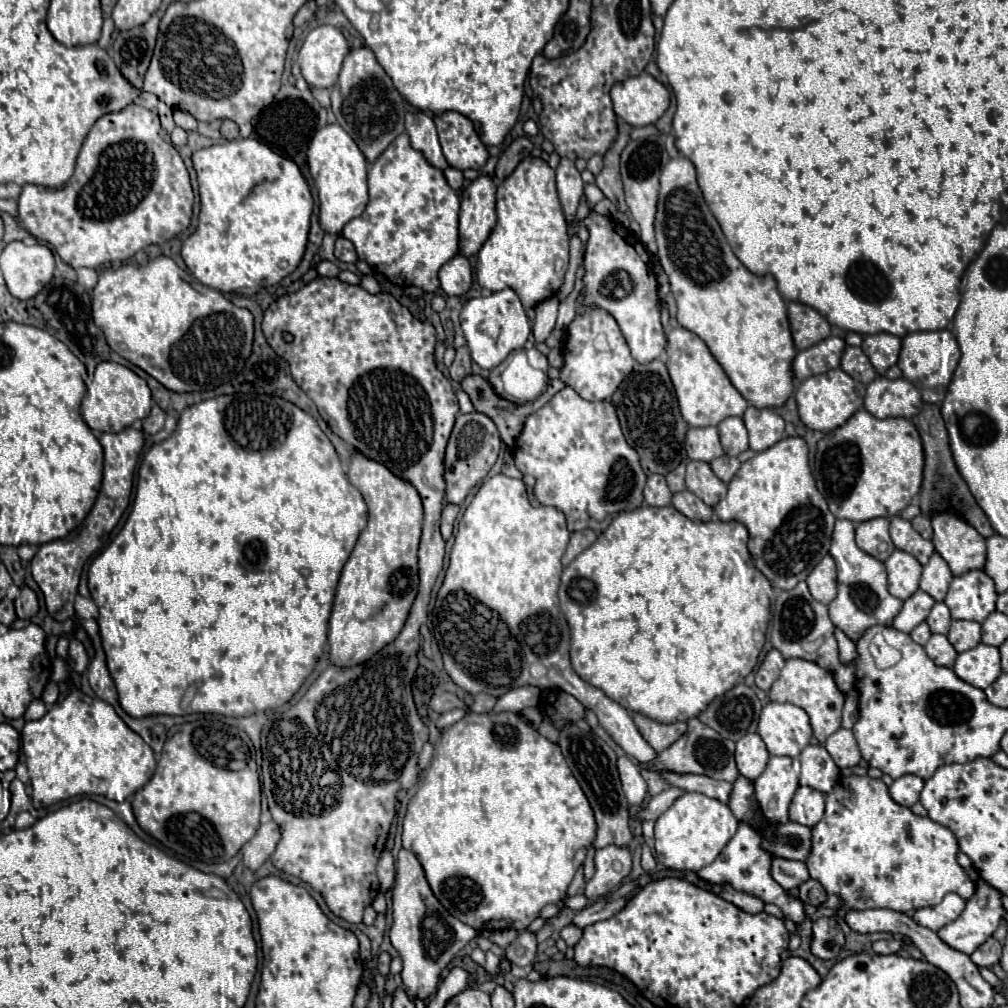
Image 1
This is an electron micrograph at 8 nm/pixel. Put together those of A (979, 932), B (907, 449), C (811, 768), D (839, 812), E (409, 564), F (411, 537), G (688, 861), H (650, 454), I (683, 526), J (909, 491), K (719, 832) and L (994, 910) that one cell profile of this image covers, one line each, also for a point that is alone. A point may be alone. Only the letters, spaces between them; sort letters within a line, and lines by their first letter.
A L
B J
C
D
E F
G K
H
I

